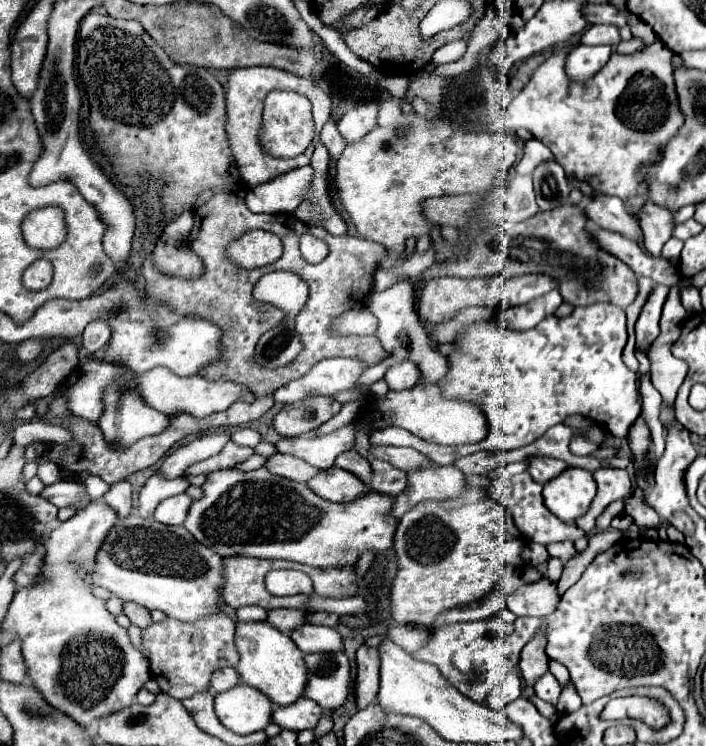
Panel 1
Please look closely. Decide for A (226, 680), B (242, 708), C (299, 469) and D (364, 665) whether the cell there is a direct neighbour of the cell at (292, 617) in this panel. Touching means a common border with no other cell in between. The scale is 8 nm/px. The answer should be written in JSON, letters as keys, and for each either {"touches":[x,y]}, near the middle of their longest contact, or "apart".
{"A":"apart","B":"apart","C":"apart","D":"apart"}

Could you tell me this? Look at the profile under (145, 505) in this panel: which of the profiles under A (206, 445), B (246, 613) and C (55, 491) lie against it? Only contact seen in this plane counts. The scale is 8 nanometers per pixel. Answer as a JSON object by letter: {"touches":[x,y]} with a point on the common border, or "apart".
{"A":{"touches":[169,477]},"B":"apart","C":"apart"}

